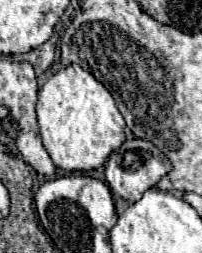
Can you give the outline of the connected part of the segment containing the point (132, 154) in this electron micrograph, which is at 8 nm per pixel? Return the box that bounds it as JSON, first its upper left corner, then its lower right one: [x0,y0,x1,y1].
[105,137,171,203]

